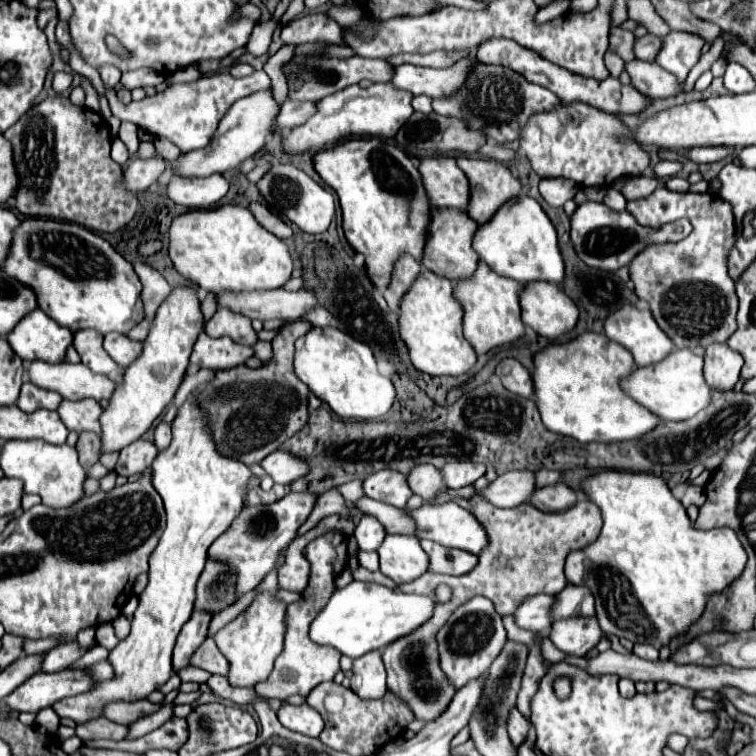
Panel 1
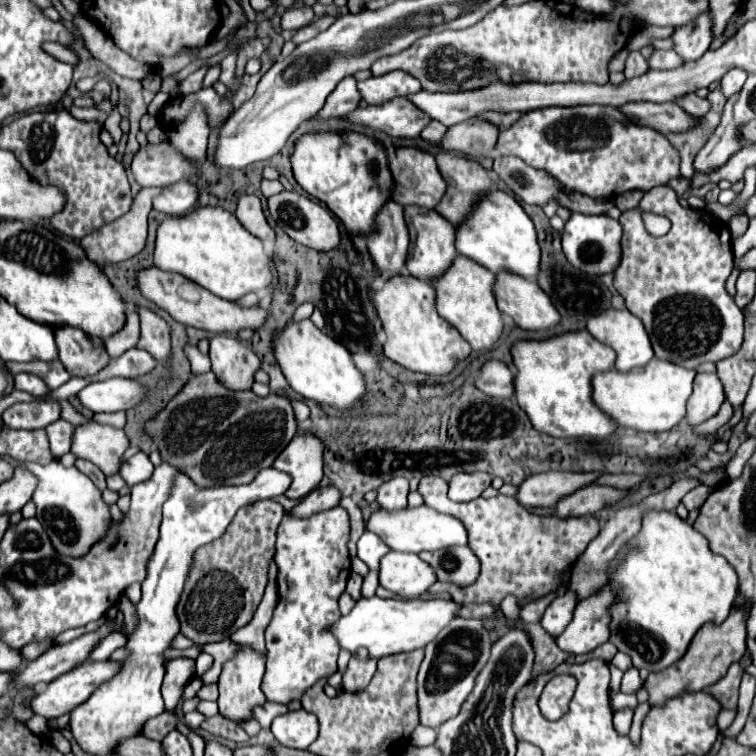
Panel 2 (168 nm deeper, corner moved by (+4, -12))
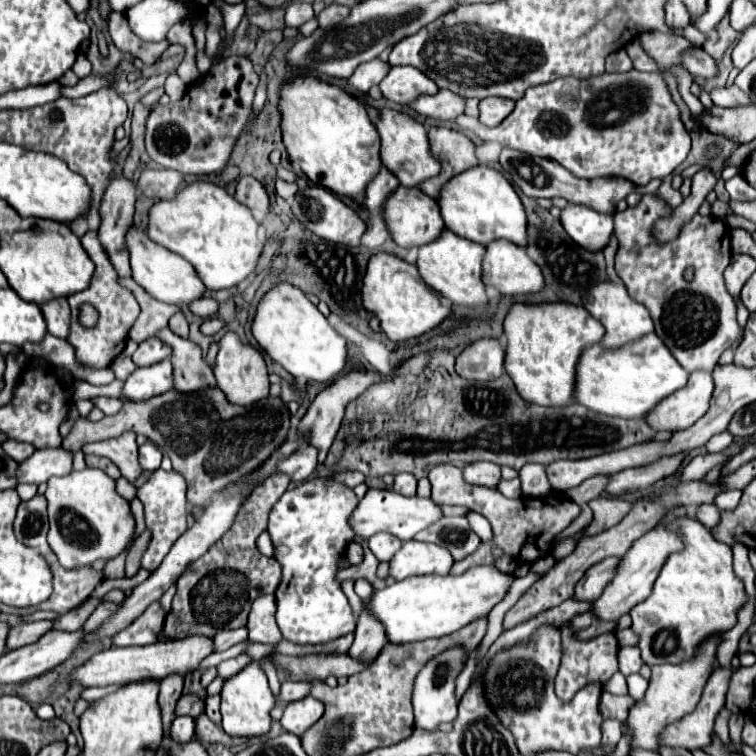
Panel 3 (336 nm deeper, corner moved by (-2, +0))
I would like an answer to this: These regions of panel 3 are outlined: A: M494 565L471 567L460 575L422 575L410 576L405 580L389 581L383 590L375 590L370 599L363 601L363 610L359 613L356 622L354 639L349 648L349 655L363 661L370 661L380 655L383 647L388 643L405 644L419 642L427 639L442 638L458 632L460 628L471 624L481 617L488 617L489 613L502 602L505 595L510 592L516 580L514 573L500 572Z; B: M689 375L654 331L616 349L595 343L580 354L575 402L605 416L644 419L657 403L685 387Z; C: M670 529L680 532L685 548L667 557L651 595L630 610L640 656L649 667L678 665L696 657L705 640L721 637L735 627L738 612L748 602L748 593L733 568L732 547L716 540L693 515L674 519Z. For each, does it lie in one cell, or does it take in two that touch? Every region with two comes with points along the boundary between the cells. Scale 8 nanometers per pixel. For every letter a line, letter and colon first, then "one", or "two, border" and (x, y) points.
A: two, border (368, 599), (366, 609), (384, 627), (385, 637), (389, 642)
B: one
C: one

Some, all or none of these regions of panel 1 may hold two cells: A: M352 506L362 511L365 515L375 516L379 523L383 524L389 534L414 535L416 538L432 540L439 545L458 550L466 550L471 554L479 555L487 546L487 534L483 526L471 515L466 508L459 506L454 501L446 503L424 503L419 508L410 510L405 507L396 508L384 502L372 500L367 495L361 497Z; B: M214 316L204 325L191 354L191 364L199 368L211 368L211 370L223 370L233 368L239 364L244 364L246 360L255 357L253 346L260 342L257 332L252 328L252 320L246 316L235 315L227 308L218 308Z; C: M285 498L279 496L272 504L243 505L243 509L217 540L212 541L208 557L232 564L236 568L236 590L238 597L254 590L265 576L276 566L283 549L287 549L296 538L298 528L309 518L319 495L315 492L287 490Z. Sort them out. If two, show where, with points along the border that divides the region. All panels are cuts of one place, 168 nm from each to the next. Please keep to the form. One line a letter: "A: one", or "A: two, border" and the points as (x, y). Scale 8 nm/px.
A: two, border (404, 509), (414, 522), (414, 535)
B: two, border (203, 331), (212, 337), (227, 335), (239, 344), (252, 347)
C: one

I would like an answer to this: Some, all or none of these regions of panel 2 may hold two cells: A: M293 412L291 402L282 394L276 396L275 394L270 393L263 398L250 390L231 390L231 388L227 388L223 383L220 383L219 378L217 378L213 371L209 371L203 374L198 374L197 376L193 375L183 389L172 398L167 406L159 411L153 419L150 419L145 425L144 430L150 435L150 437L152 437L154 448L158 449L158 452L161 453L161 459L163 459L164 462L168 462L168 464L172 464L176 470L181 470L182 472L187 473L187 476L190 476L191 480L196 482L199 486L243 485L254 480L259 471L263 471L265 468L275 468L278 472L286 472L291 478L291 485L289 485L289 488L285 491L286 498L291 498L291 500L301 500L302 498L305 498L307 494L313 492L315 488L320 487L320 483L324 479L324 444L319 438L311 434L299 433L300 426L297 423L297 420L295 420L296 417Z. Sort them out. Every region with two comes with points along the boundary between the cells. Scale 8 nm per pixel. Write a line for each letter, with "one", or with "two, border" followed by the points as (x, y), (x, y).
A: two, border (299, 433), (276, 457), (271, 465), (272, 467)

